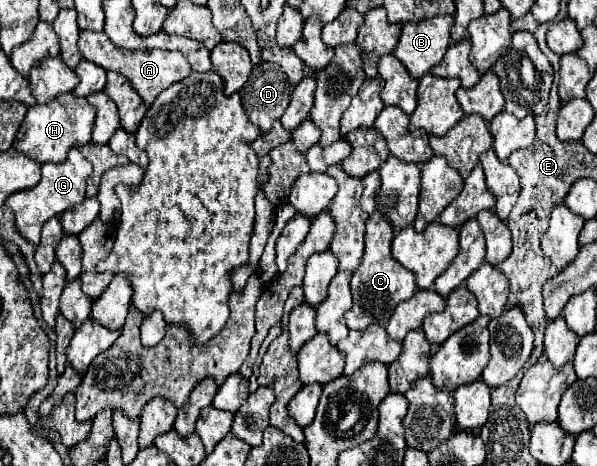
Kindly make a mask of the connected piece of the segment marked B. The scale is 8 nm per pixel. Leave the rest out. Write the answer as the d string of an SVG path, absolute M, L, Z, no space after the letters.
M435 16L403 24L395 56L405 64L413 78L421 78L443 60L449 46L451 26L453 16Z

